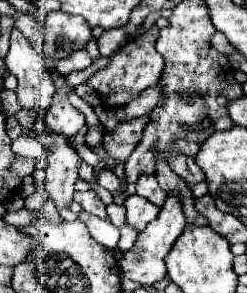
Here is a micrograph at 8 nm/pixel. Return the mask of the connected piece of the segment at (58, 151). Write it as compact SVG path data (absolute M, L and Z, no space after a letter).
M24 127L24 133L38 139L48 149L48 169L46 169L46 191L48 197L56 203L58 209L66 209L72 203L74 183L78 181L78 167L82 157L68 143L68 137L46 127L44 133L36 133L30 127Z

